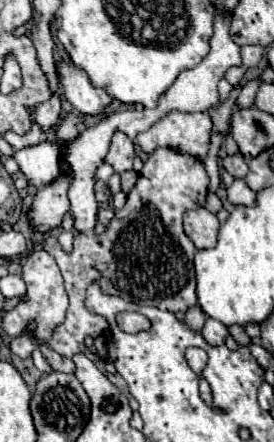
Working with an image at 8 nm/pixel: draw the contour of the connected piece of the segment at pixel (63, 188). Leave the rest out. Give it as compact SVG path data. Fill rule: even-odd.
M60 158L60 170L62 170L62 174L52 184L48 184L46 188L36 192L34 204L28 210L28 218L32 220L32 226L38 232L56 228L70 208L68 188L72 184L74 176L64 158Z

